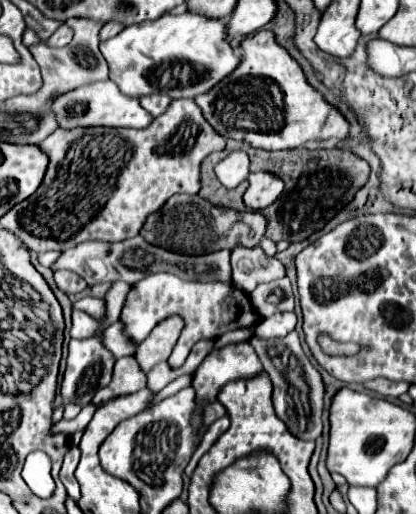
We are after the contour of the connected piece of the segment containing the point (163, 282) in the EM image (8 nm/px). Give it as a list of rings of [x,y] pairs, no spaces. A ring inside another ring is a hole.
[[[155,273],[139,281],[127,295],[125,307],[121,311],[125,333],[133,337],[137,343],[141,343],[157,323],[161,323],[171,315],[181,315],[185,319],[185,329],[169,357],[171,367],[181,367],[191,347],[199,339],[221,337],[227,331],[253,325],[259,319],[259,313],[253,309],[249,297],[233,283],[195,283],[195,281],[183,281],[171,273]]]

